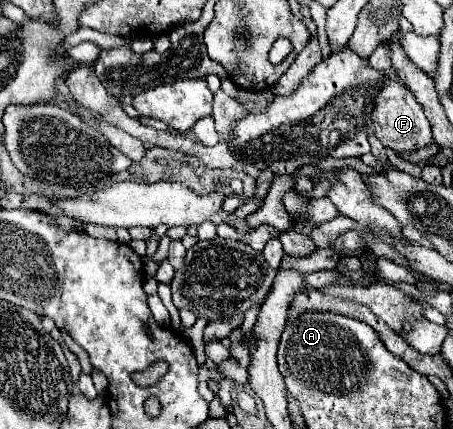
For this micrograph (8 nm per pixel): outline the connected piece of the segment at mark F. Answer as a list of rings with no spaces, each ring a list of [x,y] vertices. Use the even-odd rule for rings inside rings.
[[[391,74],[387,78],[385,86],[381,88],[381,92],[375,98],[373,128],[375,128],[375,136],[383,142],[383,146],[393,148],[397,154],[411,154],[419,148],[433,144],[431,126],[429,126],[429,120],[425,118],[423,108],[419,106],[415,96],[405,88],[405,84],[395,74]]]

